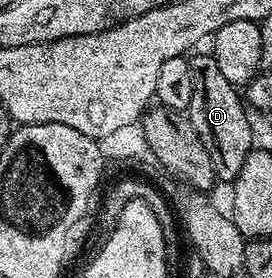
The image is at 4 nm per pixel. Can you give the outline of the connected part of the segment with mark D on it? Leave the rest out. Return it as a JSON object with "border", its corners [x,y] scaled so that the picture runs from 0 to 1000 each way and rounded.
{"border":[[[765,187],[717,194],[691,209],[699,273],[713,273],[713,331],[684,406],[699,446],[713,446],[713,475],[728,475],[728,504],[743,504],[743,518],[757,518],[757,547],[772,547],[772,590],[787,590],[798,644],[849,662],[864,655],[904,561],[934,532],[915,399],[875,313],[816,273],[801,216],[787,216]]]}

